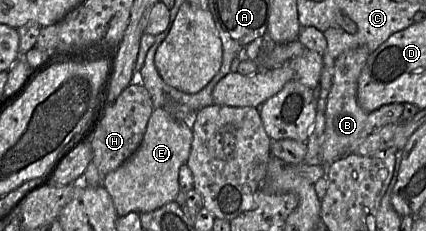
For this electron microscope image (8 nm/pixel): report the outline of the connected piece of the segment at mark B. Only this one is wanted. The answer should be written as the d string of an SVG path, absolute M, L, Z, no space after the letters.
M362 46L343 52L335 60L332 86L326 102L324 140L321 151L321 163L325 167L344 155L354 152L374 131L389 124L398 124L402 119L403 104L383 105L369 113L358 104L358 79L370 54L372 53Z

